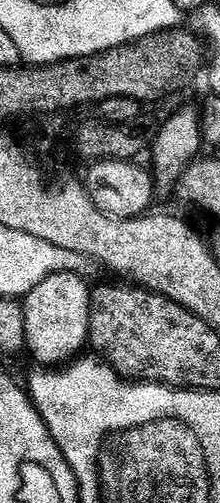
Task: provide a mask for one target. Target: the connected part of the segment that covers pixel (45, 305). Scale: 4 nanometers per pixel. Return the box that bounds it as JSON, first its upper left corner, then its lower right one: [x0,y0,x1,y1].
[23,273,92,363]

